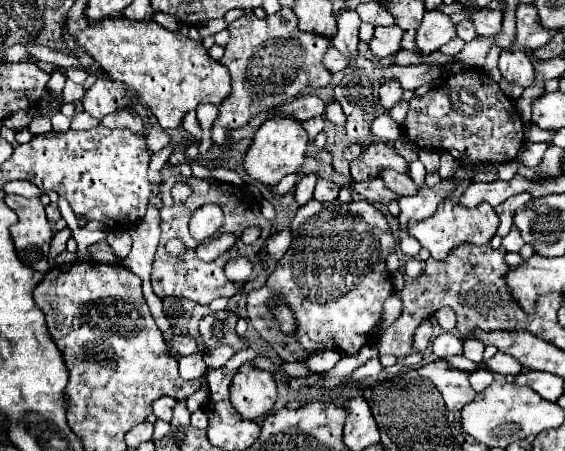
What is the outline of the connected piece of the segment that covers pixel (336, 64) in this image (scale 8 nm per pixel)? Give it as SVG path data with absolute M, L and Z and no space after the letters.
M331 46L331 48L327 50L327 54L325 54L325 64L329 66L329 70L331 70L333 74L337 74L339 70L343 70L343 68L349 66L351 58L353 58L353 56L345 56L345 54L341 54L335 46Z

